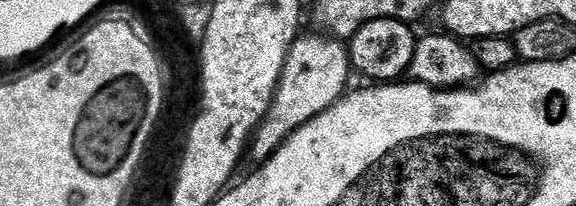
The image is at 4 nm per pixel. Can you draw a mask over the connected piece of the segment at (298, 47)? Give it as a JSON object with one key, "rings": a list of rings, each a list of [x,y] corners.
{"rings":[[[309,32],[306,38],[305,35],[296,38],[289,50],[281,79],[277,82],[273,102],[251,142],[251,154],[257,157],[256,161],[266,162],[298,128],[336,104],[346,93],[349,74],[351,63],[344,41],[320,32]]]}

